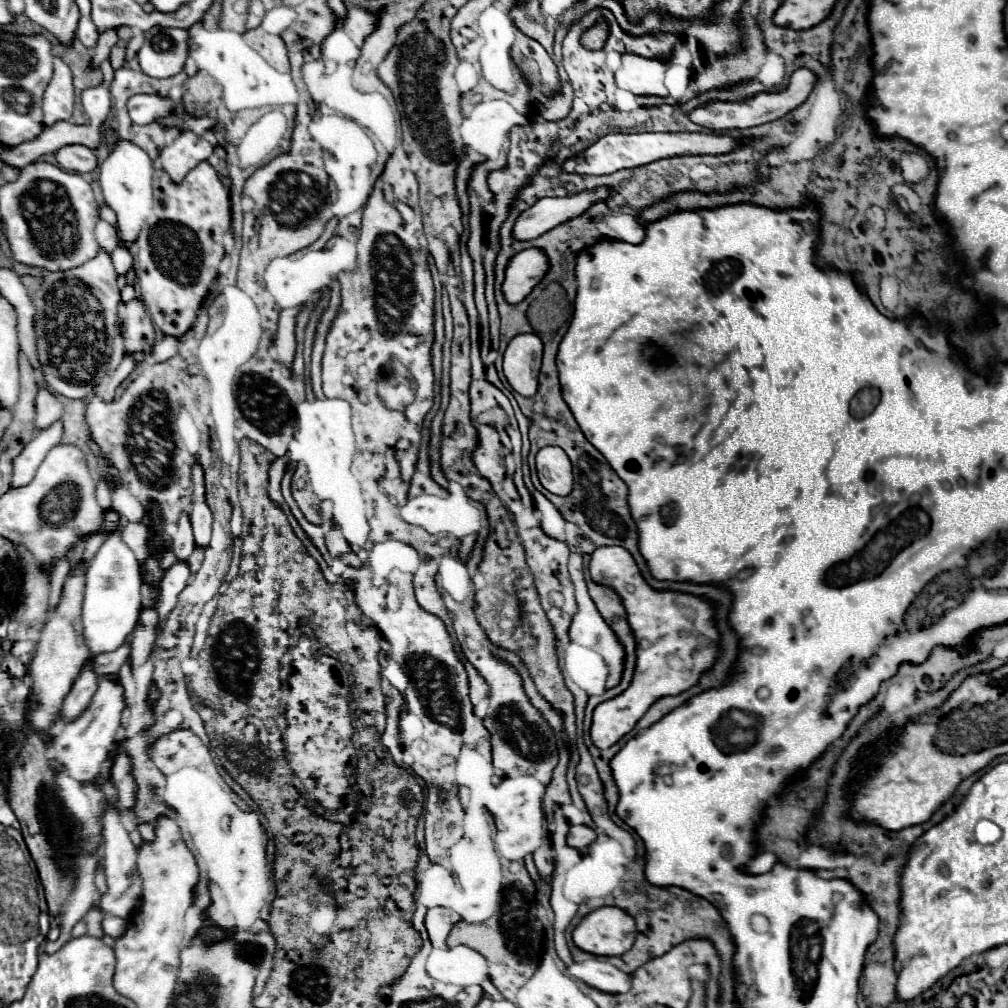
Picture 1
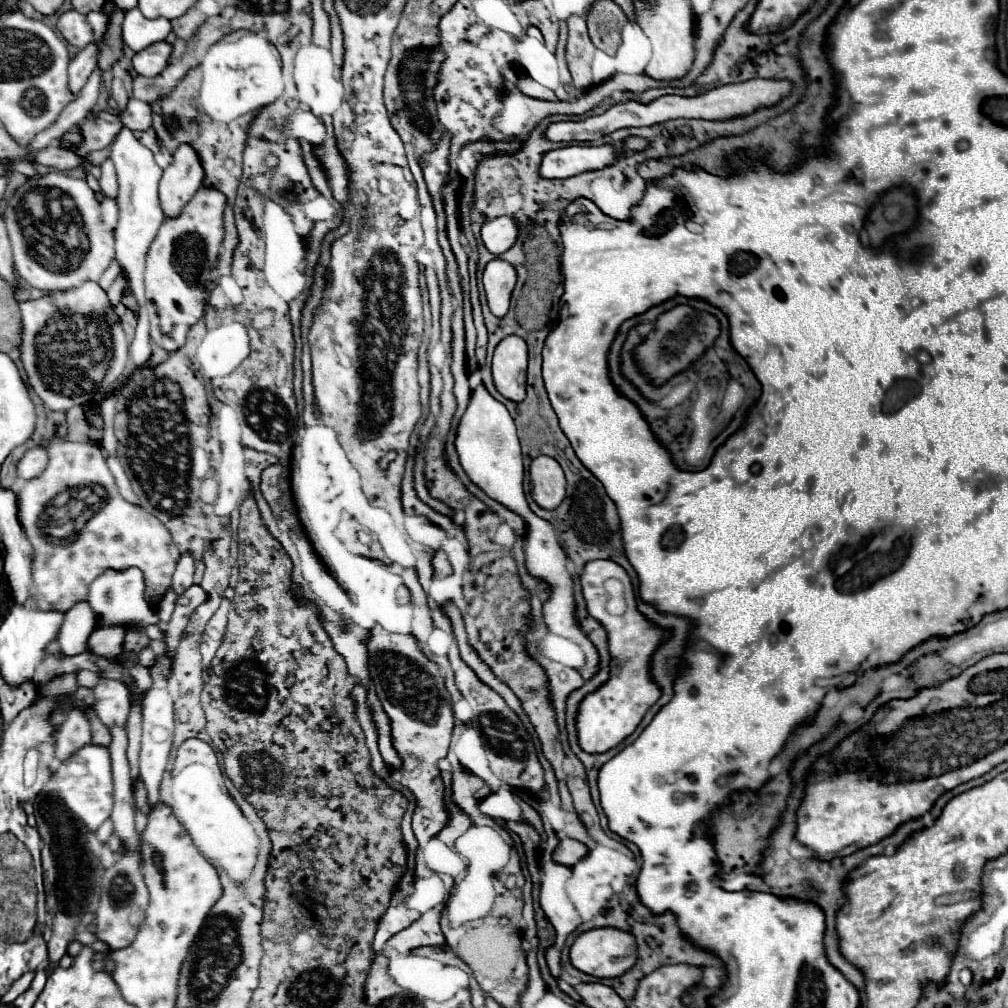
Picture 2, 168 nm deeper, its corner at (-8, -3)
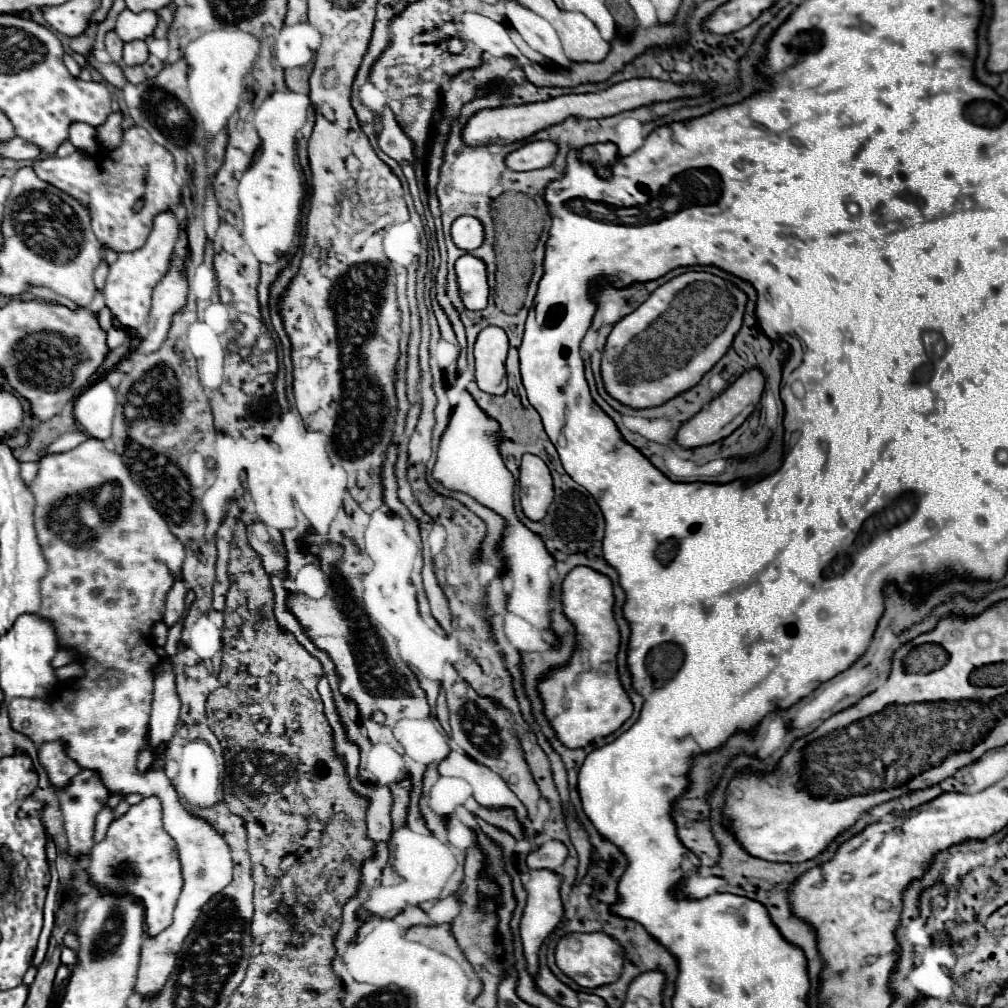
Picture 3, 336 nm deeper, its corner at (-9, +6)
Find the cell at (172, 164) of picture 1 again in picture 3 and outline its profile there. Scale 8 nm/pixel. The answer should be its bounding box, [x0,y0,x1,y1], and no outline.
[103,212,179,332]

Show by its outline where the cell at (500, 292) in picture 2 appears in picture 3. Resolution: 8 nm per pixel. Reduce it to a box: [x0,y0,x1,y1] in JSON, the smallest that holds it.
[455,254,489,310]

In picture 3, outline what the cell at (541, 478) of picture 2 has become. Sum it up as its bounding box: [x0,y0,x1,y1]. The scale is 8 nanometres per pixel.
[519,454,553,522]

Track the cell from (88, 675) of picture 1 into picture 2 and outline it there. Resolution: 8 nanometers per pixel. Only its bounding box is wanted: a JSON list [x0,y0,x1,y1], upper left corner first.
[54,707,92,761]

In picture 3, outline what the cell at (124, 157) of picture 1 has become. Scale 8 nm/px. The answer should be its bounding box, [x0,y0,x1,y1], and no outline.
[105,30,123,64]

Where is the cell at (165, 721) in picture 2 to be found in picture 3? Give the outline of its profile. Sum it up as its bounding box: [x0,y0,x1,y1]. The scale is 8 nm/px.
[87,798,183,938]

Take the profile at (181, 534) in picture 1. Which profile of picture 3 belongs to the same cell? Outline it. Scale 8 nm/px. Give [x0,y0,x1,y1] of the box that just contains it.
[163,580,187,628]

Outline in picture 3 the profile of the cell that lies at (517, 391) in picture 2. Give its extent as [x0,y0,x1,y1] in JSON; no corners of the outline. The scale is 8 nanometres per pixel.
[475,326,509,394]

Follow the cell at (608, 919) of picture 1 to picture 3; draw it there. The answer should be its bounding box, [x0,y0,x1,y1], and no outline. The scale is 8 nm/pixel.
[555,932,623,990]

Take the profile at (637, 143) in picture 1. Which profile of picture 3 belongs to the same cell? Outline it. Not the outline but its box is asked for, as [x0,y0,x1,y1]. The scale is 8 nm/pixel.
[505,140,557,170]

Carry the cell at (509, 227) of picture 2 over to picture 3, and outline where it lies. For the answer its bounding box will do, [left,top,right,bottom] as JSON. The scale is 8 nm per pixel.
[451,216,483,252]

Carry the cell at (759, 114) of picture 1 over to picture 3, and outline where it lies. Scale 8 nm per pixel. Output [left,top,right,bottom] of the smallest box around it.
[461,78,701,146]

